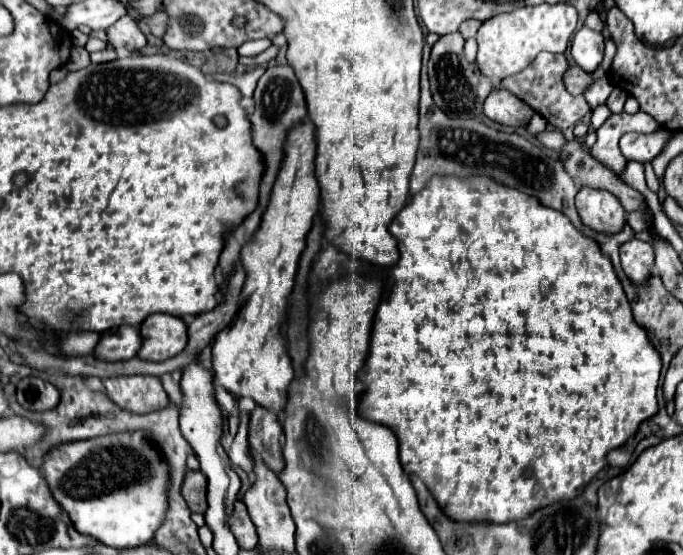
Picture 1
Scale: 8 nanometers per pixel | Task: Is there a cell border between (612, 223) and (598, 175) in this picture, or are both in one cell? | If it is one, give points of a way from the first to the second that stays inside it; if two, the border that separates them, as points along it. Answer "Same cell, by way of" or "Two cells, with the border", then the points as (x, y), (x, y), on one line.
Two cells, with the border (579, 187), (589, 186), (595, 189), (610, 191), (620, 199), (627, 213)

